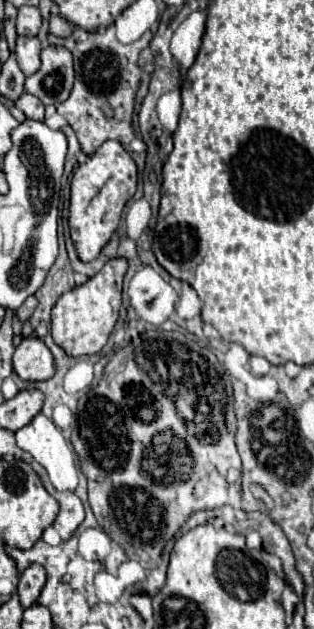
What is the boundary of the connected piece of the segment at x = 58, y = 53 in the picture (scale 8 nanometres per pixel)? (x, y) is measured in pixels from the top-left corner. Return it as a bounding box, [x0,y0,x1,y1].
[24,47,74,105]

